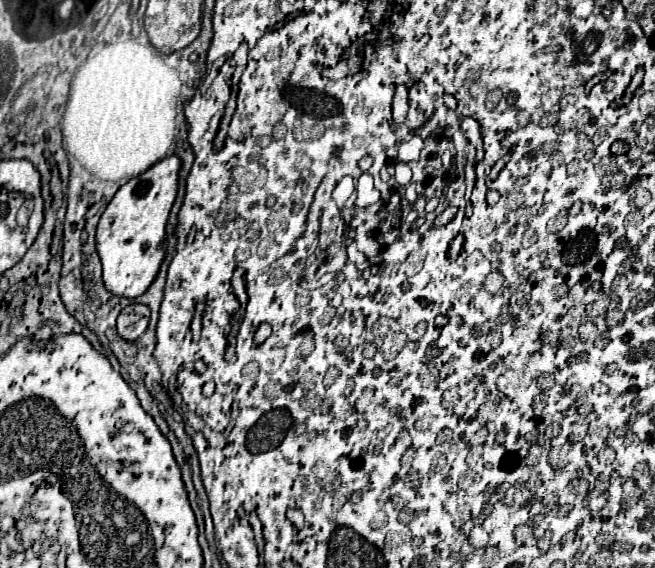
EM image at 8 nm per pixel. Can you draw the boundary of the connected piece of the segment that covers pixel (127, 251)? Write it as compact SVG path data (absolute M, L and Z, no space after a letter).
M176 155L166 157L164 161L158 161L140 177L134 177L126 185L122 185L114 195L114 199L108 203L106 211L102 213L96 229L96 251L102 261L102 279L110 293L126 299L136 299L156 279L160 263L166 255L166 221L178 191L178 171L180 171L180 159Z

